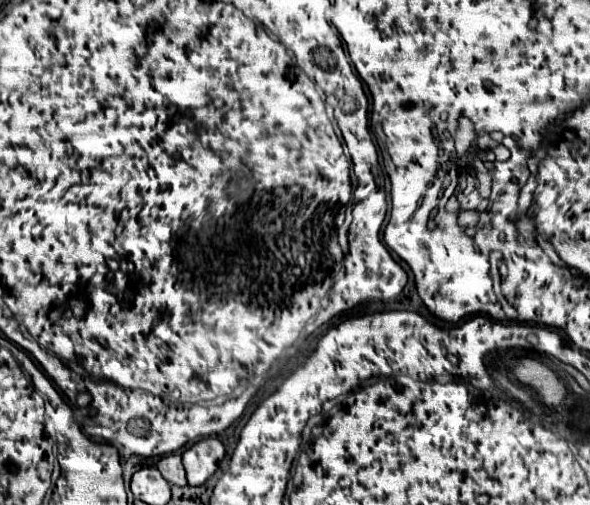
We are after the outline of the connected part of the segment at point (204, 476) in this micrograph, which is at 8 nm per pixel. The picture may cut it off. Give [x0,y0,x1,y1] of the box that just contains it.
[183,437,225,485]

